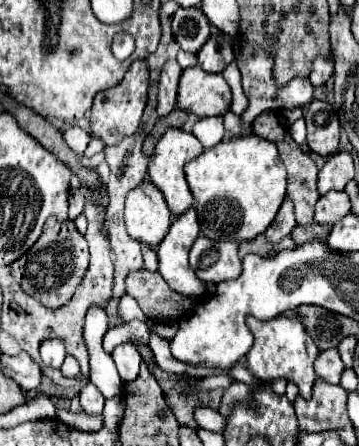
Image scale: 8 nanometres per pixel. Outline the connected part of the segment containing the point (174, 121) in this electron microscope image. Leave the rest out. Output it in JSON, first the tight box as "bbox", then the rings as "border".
{"bbox":[143,109,187,157],"border":[[[179,109],[171,111],[167,117],[159,117],[159,121],[155,123],[155,127],[147,135],[147,141],[143,141],[143,153],[147,153],[147,157],[151,157],[153,149],[155,149],[155,143],[165,133],[165,129],[169,129],[169,127],[181,127],[185,123],[185,119],[187,119],[187,113],[179,111]]]}

